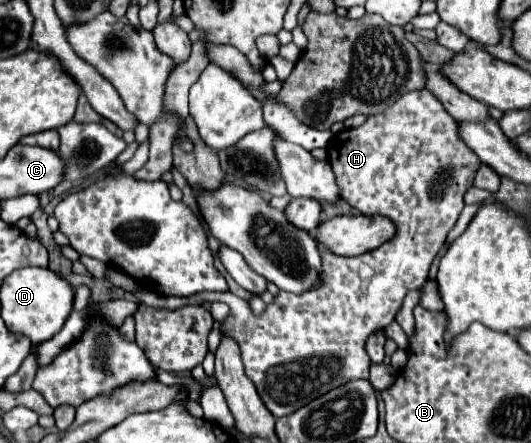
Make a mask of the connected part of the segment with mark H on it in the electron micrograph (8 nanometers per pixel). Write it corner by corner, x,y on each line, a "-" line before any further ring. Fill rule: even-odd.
420,89
402,95
388,111
370,115
368,121
356,129
344,129
332,137
328,145
328,163
336,173
336,183
342,191
346,203
356,207
362,215
384,215
396,225
396,233
390,241
378,249
358,255
358,257
338,257
322,249
324,277
322,285
314,291
294,295
280,291
272,305
260,317
250,313
244,299
226,293
206,291
202,295
190,297
168,297
152,291
134,291
138,301
156,309
180,309
184,305
202,305
208,301
224,301
230,305
230,317
222,321
222,333
238,341
244,361
244,371
248,379
256,385
258,395
274,417
290,415
314,401
316,397
344,385
350,379
368,377
370,357
364,351
364,341
370,333
388,327
402,307
402,299
408,291
420,289
428,279
428,269
446,241
448,231
456,225
456,219
464,207
464,193
472,187
474,175
482,161
458,135
458,123
452,115
430,95
430,91

